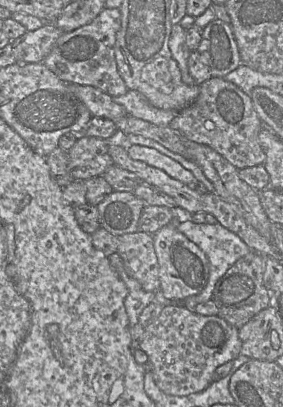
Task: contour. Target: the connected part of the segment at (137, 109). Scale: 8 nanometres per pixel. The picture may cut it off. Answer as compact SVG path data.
M130 89L124 95L113 97L113 100L122 105L127 110L128 115L158 126L169 126L179 113L174 110L156 108L143 94Z

